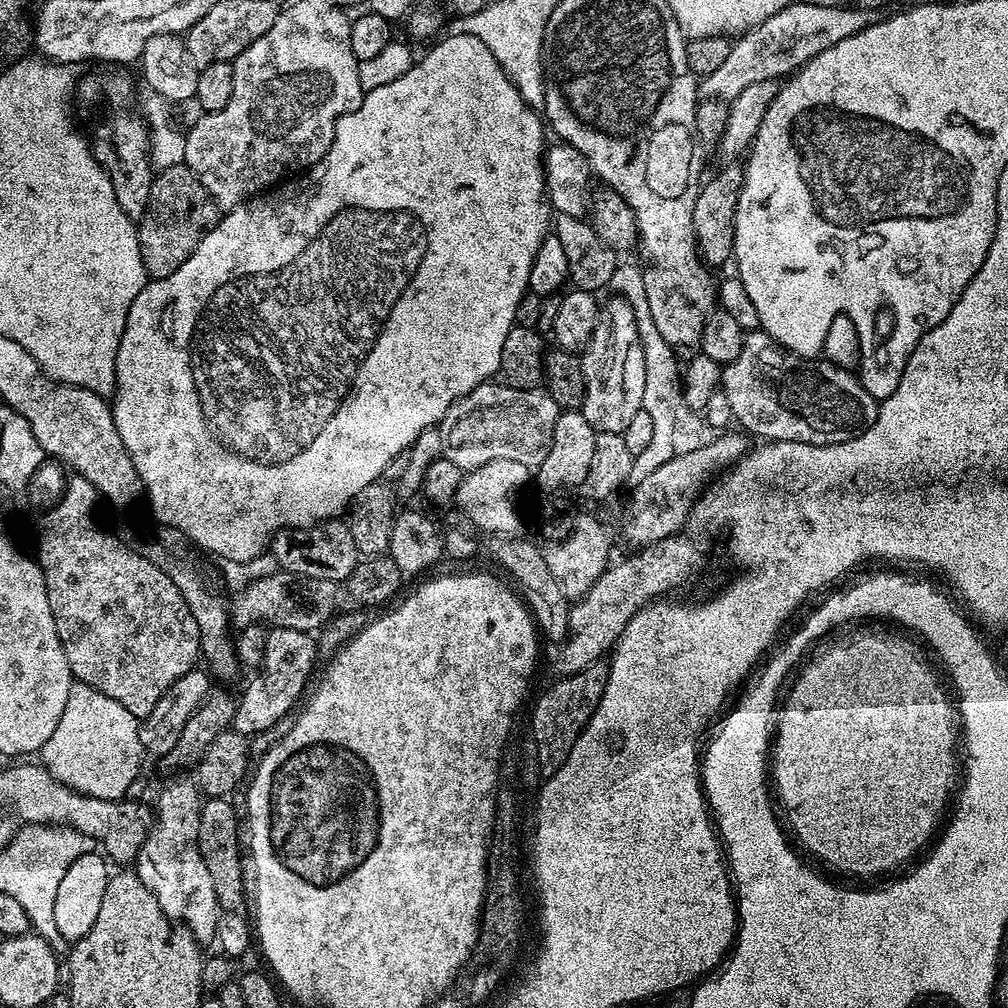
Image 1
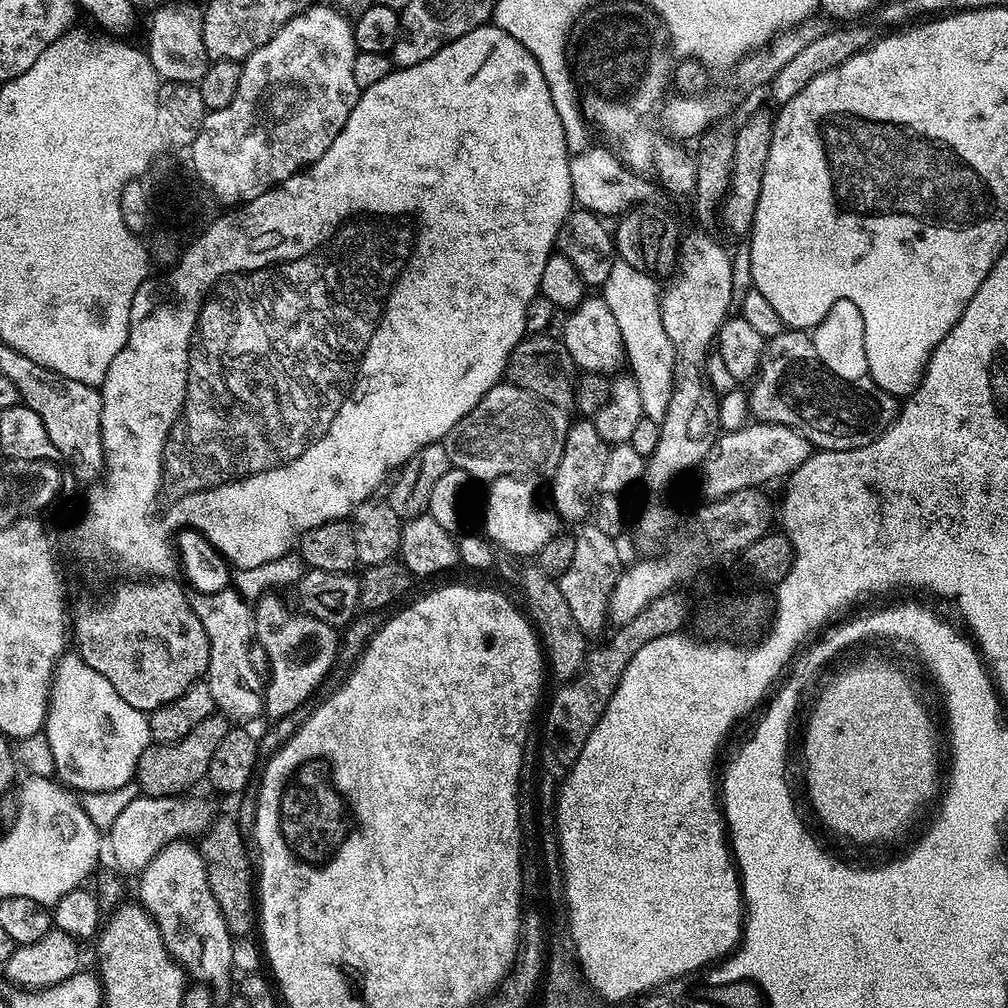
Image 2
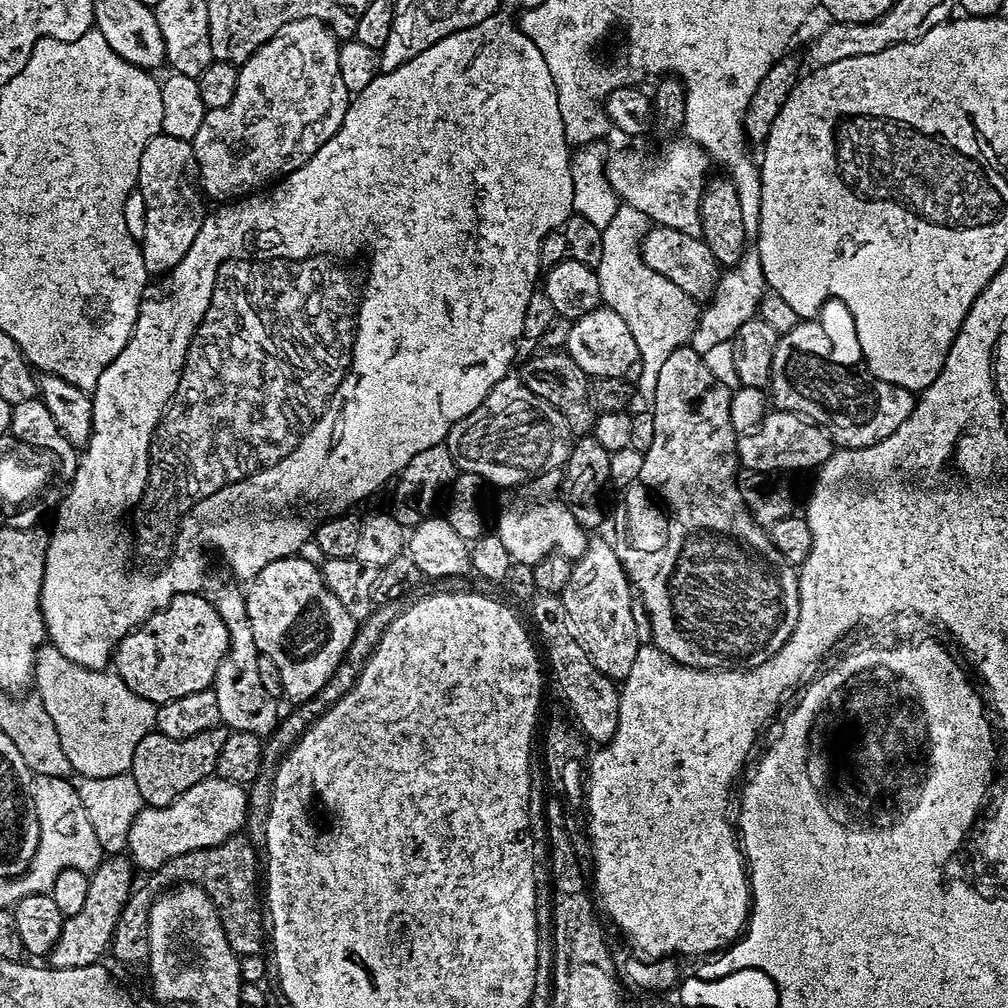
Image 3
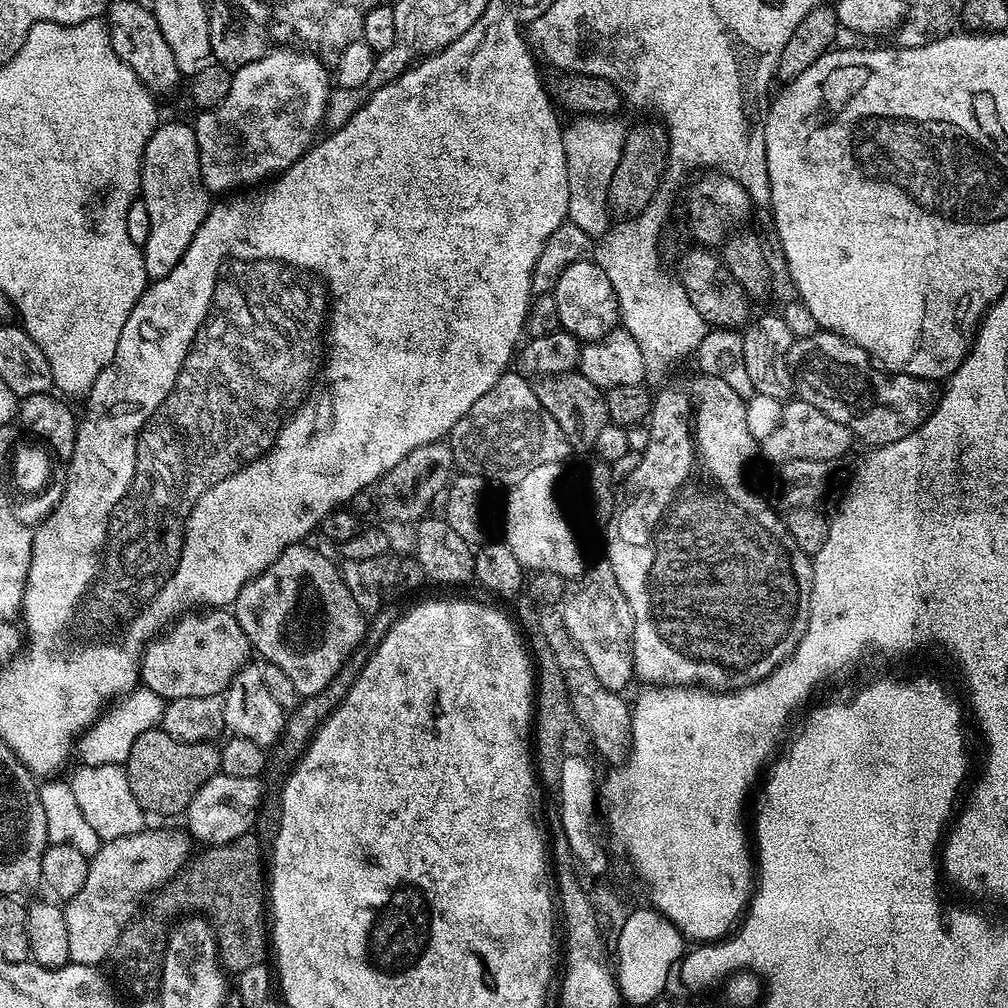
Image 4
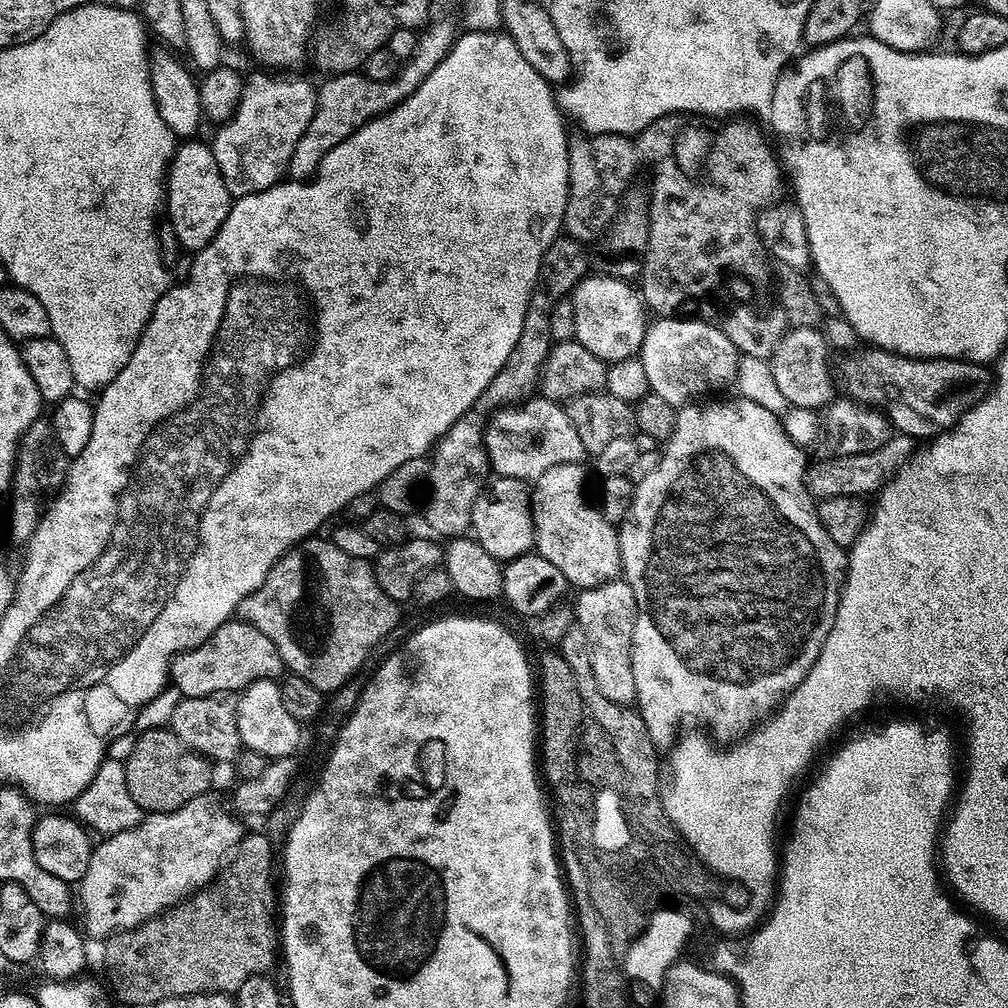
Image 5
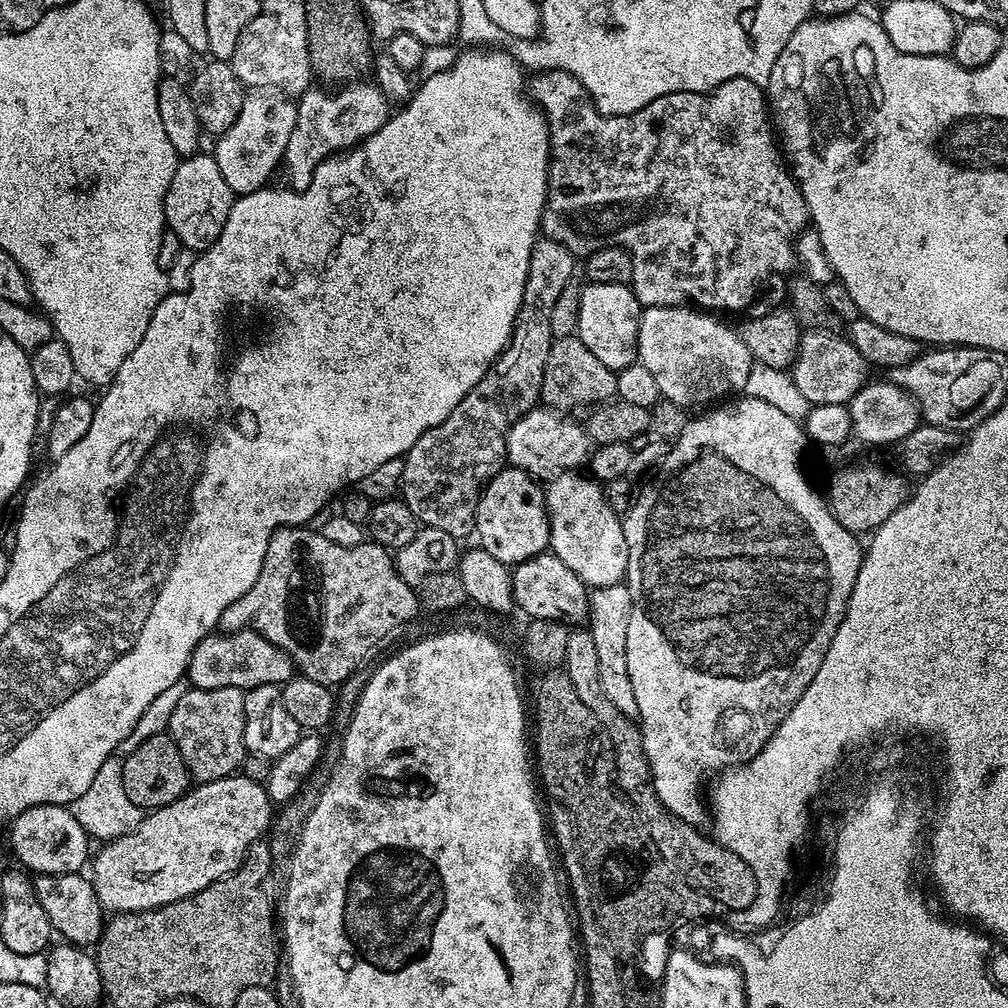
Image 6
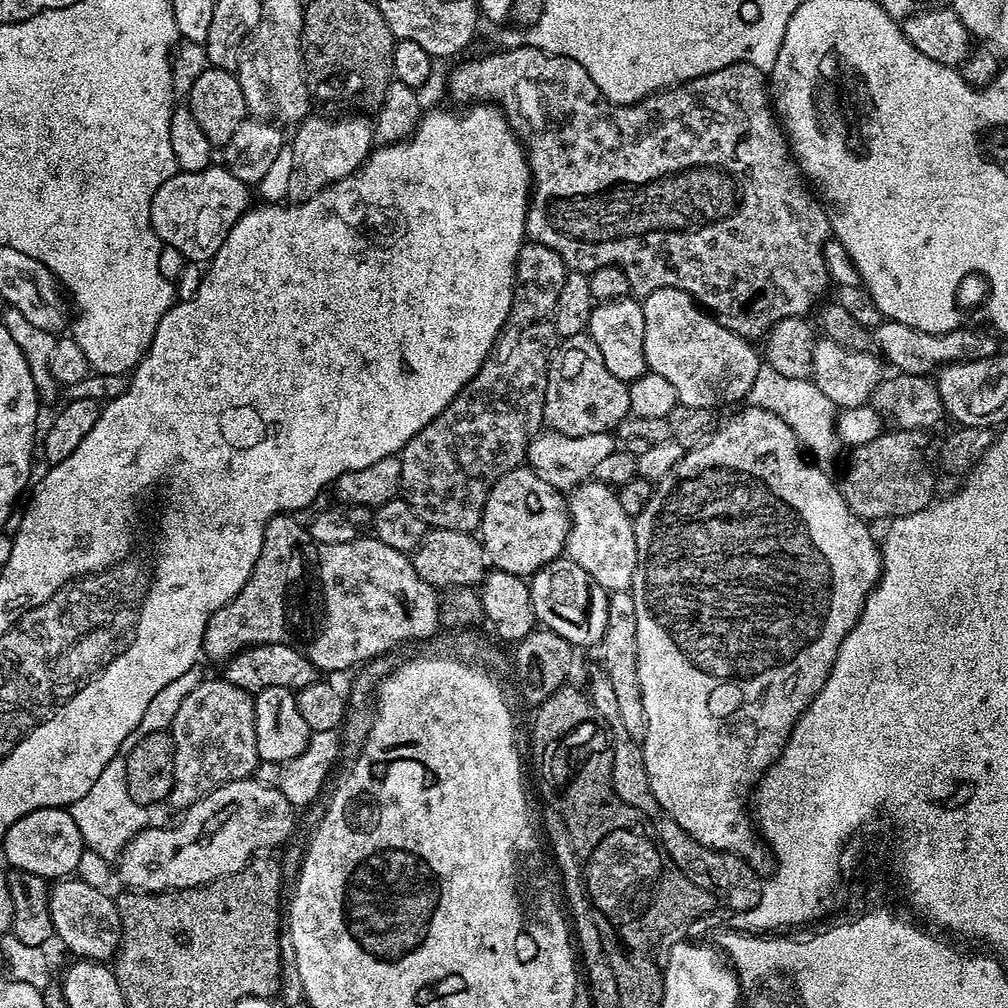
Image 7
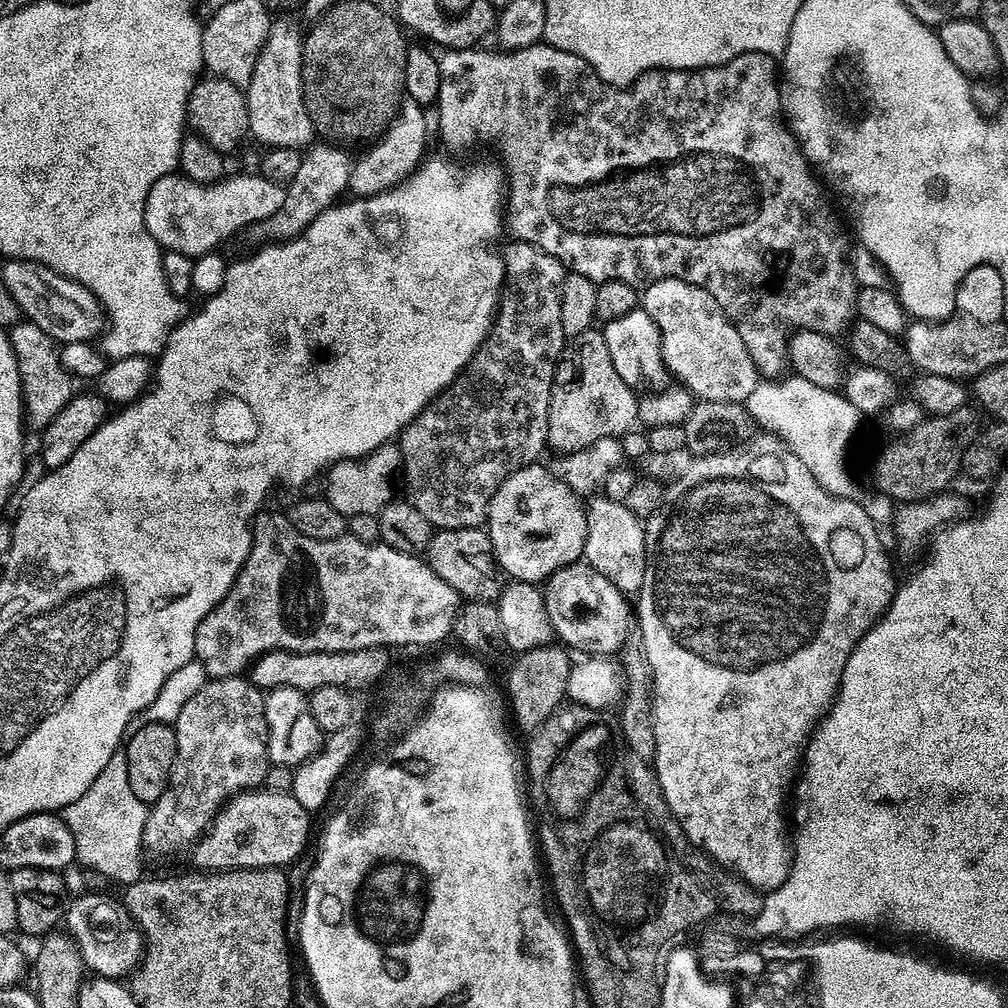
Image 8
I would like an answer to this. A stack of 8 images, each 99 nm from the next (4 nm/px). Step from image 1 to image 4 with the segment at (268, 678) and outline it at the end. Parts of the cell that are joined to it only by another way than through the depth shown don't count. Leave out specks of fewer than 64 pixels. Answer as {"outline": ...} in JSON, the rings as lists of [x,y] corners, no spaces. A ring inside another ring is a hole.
{"outline":[[[307,543],[292,544],[273,564],[260,573],[259,577],[248,583],[246,597],[237,599],[234,615],[238,626],[248,635],[253,649],[261,652],[267,663],[281,667],[293,680],[301,697],[318,694],[339,672],[353,648],[364,639],[366,612],[354,600],[344,582],[341,569],[332,565],[320,552],[311,552]]]}

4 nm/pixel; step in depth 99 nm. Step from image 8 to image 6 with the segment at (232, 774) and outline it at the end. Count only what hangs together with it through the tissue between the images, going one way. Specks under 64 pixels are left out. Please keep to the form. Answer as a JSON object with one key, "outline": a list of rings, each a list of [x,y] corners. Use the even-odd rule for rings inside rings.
{"outline":[[[189,687],[170,716],[167,731],[178,746],[188,767],[188,775],[196,784],[209,784],[241,771],[245,753],[219,752],[216,740],[223,736],[242,738],[246,734],[246,692],[243,688],[202,690]]]}

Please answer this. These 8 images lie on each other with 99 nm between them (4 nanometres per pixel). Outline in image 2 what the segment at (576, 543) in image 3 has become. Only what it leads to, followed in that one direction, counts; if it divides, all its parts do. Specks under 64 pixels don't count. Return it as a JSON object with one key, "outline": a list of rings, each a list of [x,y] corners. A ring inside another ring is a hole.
{"outline":[[[523,475],[499,476],[487,485],[488,497],[484,500],[483,535],[487,536],[497,549],[505,548],[512,558],[535,557],[546,542],[557,539],[556,524],[558,517],[551,507],[540,505],[536,488],[531,479]]]}

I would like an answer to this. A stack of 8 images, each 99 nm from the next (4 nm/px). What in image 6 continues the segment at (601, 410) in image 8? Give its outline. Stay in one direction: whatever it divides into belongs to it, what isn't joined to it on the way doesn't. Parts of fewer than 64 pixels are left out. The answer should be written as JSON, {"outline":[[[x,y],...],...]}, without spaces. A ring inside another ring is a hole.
{"outline":[[[575,335],[553,339],[550,358],[544,367],[540,391],[543,403],[556,410],[588,408],[611,401],[617,395],[616,373],[611,372]]]}

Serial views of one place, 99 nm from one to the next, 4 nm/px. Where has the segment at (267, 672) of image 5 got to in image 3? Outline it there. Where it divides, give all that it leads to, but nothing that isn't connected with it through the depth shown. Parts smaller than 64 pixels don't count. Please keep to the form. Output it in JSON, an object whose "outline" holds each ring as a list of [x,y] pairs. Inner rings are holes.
{"outline":[[[191,592],[174,596],[161,612],[155,612],[151,618],[136,628],[116,646],[114,653],[114,672],[134,694],[141,695],[154,705],[174,702],[186,694],[209,691],[216,682],[216,668],[228,653],[228,631],[226,622],[216,610],[215,603],[200,592]]]}

